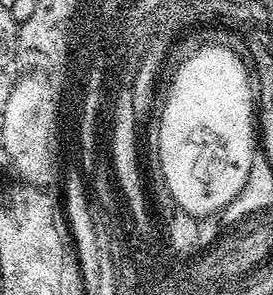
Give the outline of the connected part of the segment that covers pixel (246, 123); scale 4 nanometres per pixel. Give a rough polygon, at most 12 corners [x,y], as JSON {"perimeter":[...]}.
{"perimeter":[[225,45],[170,76],[159,171],[182,214],[247,182],[257,99]]}

